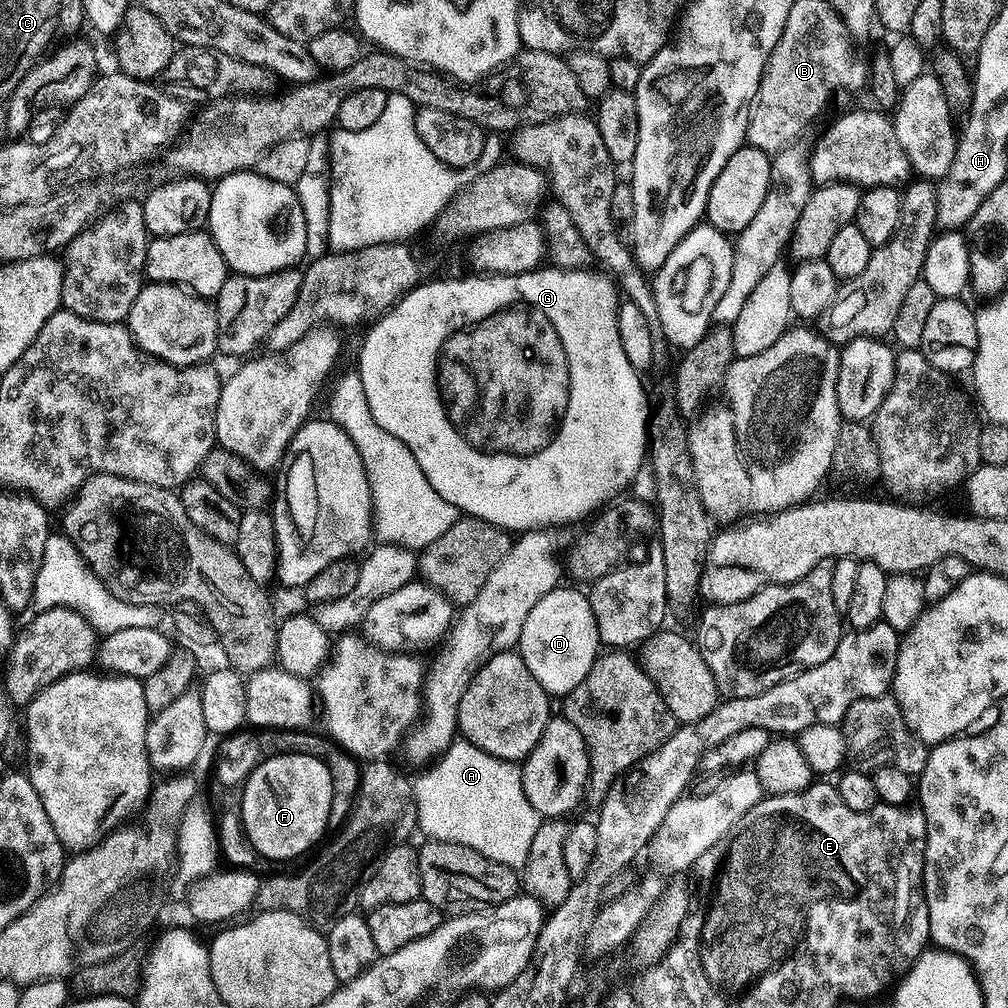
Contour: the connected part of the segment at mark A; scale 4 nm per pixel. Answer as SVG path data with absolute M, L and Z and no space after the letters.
M457 738L446 751L440 753L428 770L414 780L419 831L424 831L425 837L470 846L470 850L478 850L478 854L494 862L502 862L517 870L523 869L526 854L530 854L530 842L534 834L538 834L542 817L534 810L534 806L530 806L530 798L526 798L520 768L513 761L499 760L497 756L486 754L486 750L474 746L469 740Z

